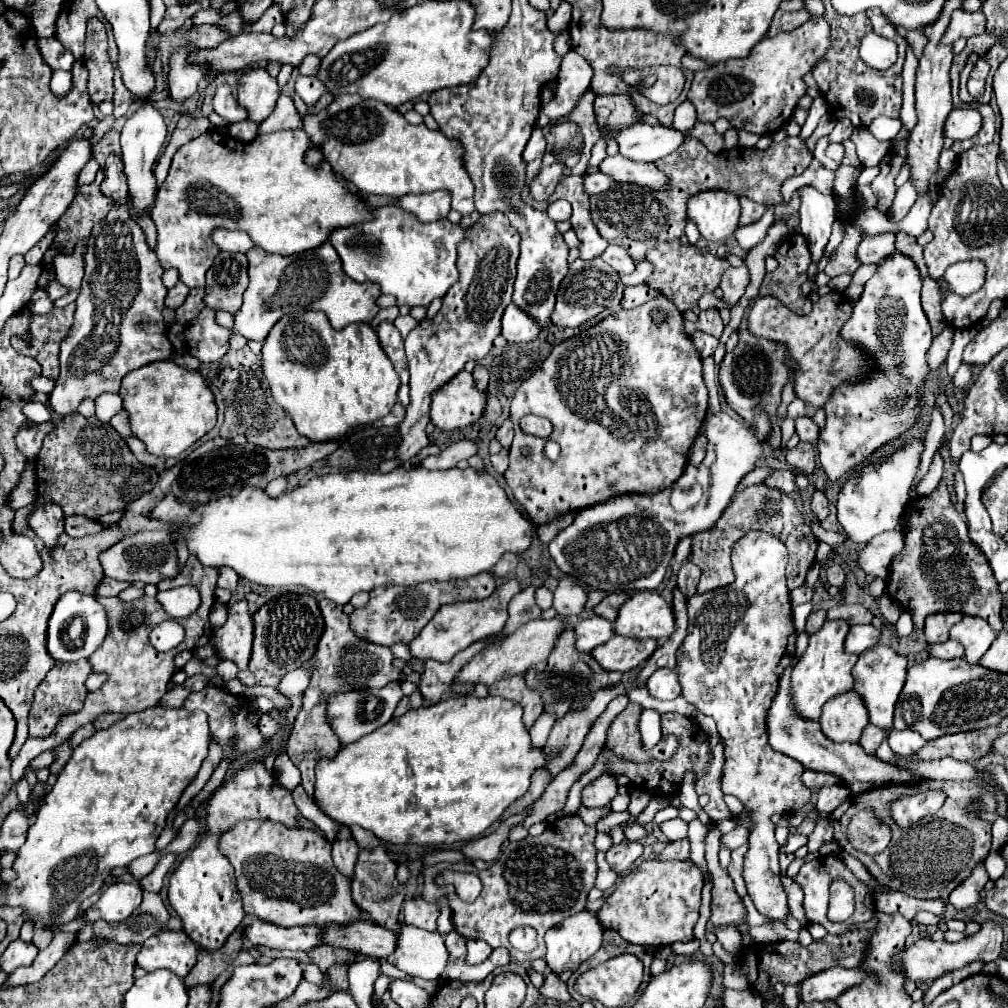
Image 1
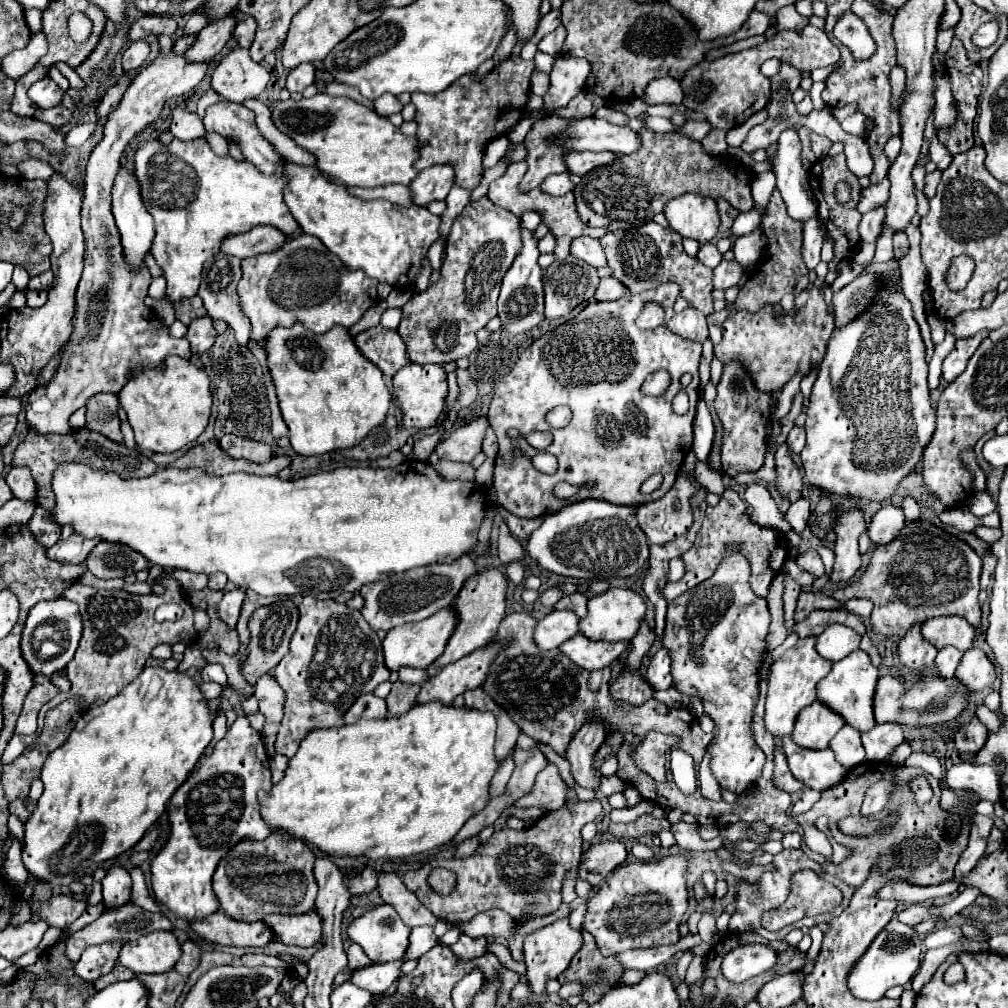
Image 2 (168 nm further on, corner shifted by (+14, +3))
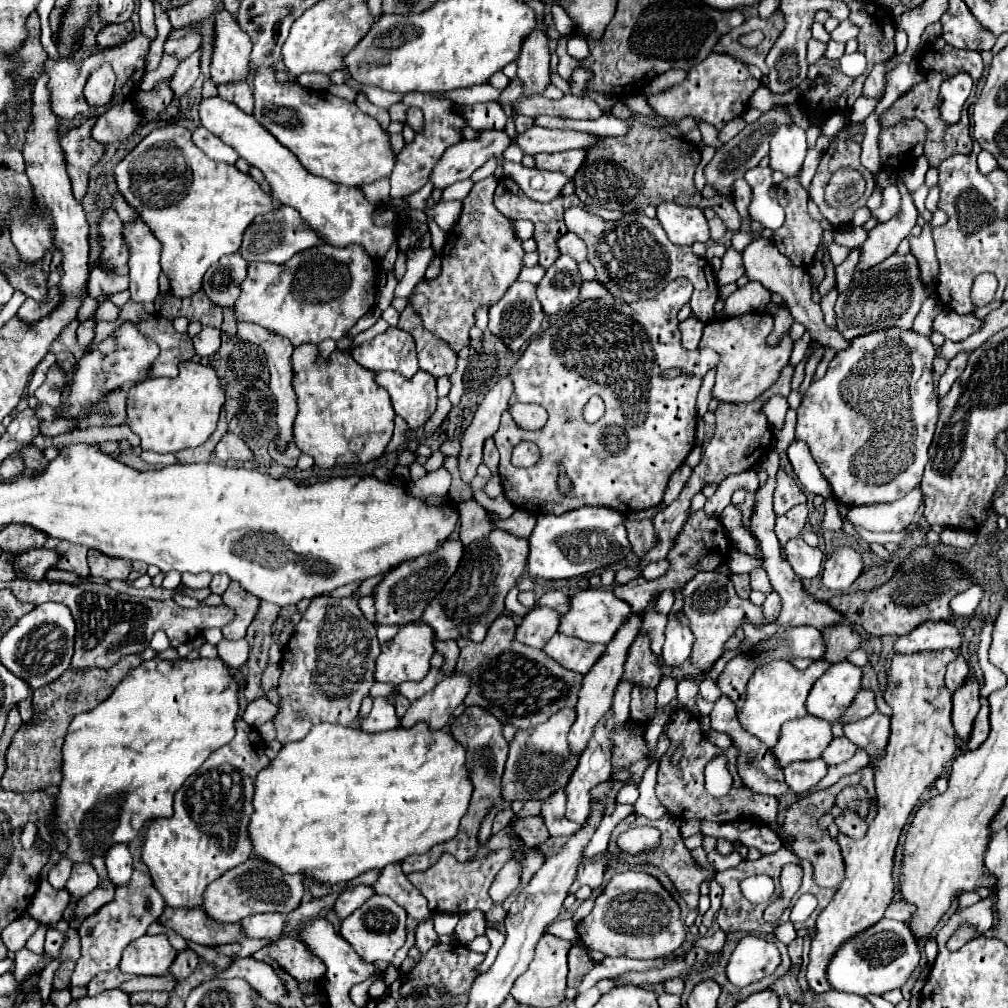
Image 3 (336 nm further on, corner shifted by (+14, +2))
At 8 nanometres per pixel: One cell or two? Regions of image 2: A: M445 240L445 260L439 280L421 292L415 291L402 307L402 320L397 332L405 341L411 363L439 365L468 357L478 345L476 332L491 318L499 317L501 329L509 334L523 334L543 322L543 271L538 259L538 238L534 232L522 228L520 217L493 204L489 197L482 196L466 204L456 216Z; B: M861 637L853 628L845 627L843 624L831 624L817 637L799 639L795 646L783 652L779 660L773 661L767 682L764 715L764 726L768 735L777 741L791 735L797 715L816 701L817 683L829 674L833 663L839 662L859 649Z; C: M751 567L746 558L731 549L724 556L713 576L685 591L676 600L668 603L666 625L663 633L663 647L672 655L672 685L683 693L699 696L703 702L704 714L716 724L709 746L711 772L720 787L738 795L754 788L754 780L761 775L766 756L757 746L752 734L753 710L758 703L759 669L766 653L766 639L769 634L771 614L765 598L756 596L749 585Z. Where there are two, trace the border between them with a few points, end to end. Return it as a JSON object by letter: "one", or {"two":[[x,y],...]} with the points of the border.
{"A":{"two":[[522,228],[520,252],[512,261],[499,286],[495,304],[497,308],[496,316]]},"B":{"two":[[816,637],[813,641],[814,649],[832,663]]},"C":"one"}

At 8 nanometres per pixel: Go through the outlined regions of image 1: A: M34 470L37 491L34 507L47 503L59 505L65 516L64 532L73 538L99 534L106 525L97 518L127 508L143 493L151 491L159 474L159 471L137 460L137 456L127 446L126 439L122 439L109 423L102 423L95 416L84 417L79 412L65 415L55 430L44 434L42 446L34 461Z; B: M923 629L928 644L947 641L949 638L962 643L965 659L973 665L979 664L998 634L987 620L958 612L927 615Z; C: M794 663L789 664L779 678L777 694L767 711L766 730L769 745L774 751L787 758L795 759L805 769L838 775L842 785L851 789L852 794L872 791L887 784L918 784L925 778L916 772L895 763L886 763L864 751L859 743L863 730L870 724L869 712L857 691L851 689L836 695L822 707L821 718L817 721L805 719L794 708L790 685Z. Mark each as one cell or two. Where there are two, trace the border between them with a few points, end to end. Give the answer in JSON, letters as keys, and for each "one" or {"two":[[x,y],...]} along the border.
{"A":{"two":[[65,517],[82,514],[96,519]]},"B":{"two":[[965,616],[949,630],[950,637]]},"C":{"two":[[818,720],[821,730],[832,740],[858,742]]}}

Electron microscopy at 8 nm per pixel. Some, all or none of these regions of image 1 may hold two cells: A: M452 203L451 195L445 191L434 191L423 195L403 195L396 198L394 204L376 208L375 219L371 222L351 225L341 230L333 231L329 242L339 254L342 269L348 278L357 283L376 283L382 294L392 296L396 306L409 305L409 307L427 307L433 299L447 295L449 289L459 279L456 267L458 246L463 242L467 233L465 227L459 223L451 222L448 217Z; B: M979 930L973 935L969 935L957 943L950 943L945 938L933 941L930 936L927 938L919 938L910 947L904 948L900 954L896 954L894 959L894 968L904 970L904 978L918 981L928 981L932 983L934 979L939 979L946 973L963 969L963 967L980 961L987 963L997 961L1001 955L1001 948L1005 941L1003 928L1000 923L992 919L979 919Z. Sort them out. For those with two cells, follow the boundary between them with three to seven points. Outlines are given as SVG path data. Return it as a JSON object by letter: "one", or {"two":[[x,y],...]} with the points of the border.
{"A":{"two":[[394,204],[412,214],[420,222],[432,222],[445,218]]},"B":"one"}

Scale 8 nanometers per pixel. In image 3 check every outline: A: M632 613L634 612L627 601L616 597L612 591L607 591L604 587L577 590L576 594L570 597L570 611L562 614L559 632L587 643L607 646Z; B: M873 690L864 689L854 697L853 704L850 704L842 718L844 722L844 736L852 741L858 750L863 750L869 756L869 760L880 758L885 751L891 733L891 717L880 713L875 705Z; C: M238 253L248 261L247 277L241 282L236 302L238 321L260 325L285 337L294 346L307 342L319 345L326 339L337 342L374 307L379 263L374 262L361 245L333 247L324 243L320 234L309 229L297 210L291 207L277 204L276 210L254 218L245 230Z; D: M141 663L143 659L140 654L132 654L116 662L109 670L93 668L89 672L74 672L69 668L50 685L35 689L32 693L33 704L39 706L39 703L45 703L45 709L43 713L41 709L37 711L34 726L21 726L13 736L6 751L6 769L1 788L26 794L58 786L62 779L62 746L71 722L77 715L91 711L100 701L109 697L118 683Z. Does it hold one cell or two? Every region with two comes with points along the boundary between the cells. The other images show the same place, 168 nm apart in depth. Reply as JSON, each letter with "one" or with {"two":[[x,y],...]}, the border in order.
{"A":"one","B":{"two":[[877,711],[871,715],[869,714],[844,724]]},"C":{"two":[[324,243],[304,248],[281,263],[268,261],[248,262]]},"D":"one"}

